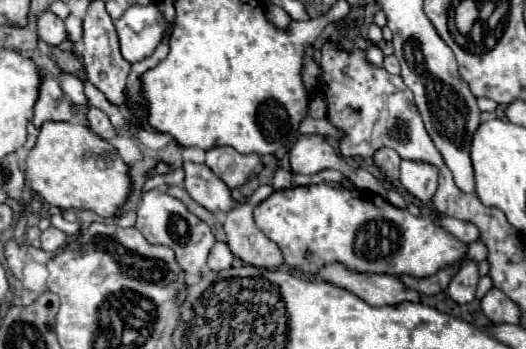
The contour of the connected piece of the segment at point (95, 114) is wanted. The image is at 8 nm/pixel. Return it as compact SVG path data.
M89 107L89 111L87 111L87 121L89 121L91 131L97 133L99 137L105 137L107 141L111 141L111 139L117 135L117 131L113 129L109 117L107 117L101 109L97 109L97 107Z

